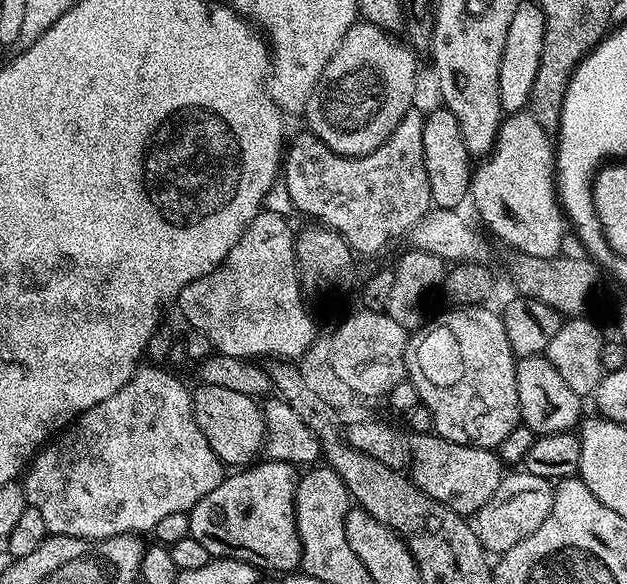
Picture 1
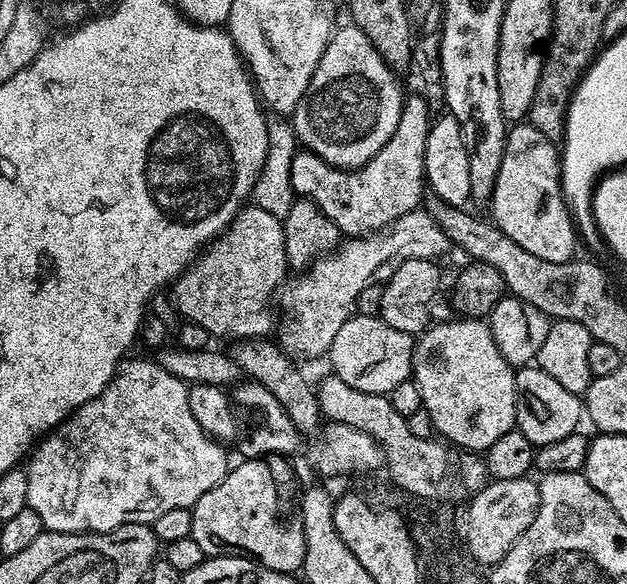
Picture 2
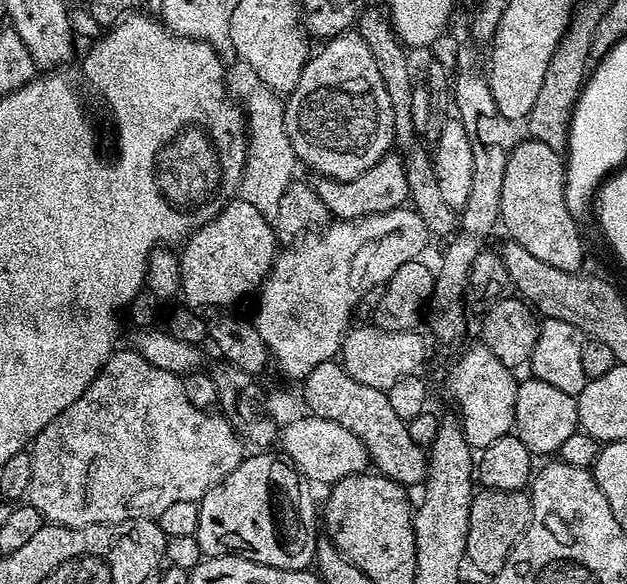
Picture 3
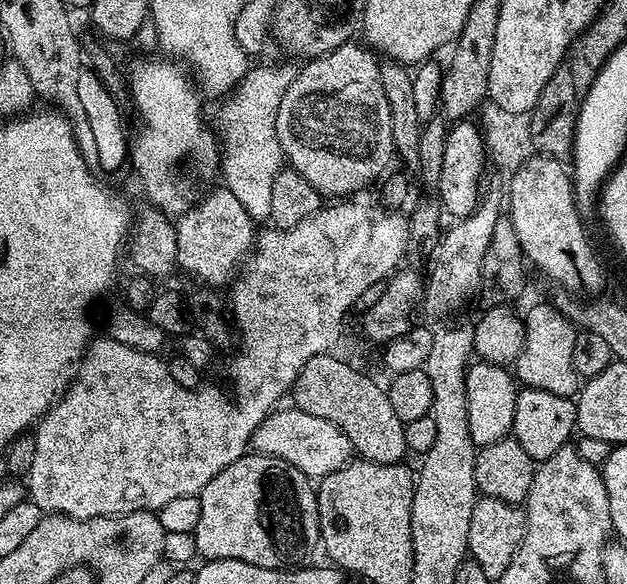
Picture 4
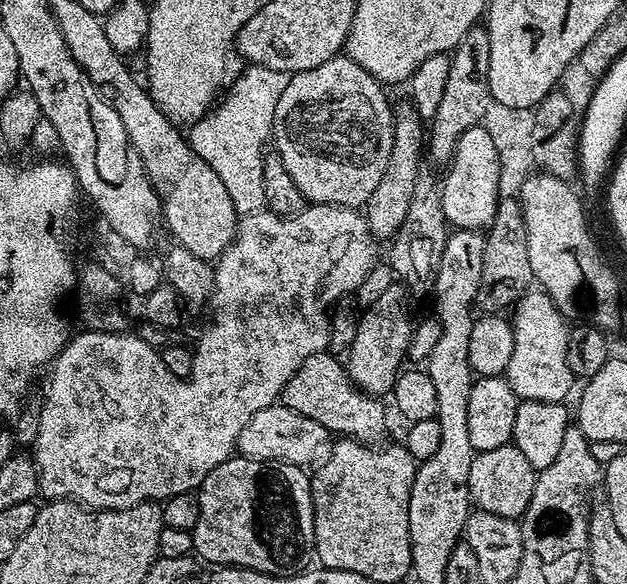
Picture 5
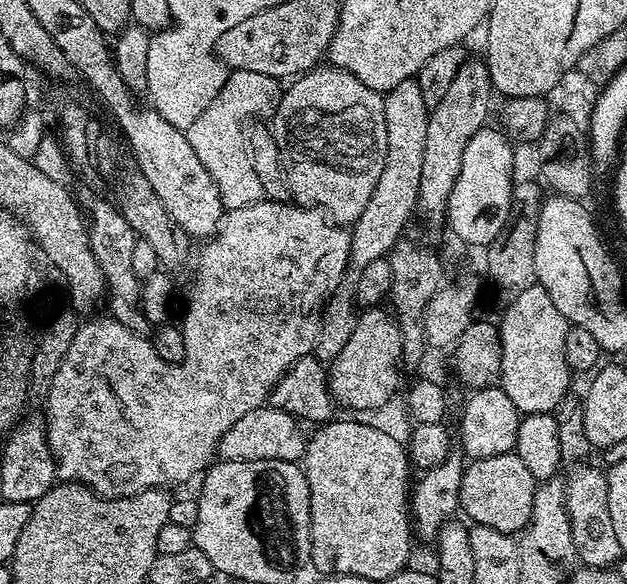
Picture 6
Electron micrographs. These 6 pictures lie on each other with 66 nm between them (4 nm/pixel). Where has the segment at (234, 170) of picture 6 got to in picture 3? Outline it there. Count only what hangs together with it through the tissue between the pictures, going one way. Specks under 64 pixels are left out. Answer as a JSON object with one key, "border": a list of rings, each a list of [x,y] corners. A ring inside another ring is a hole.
{"border":[[[256,86],[256,89],[248,96],[248,104],[246,103],[246,131],[248,134],[248,157],[244,163],[244,173],[240,179],[238,196],[239,199],[250,202],[250,206],[255,206],[258,214],[262,214],[262,218],[275,221],[282,194],[286,194],[286,190],[297,175],[296,168],[298,169],[294,146],[290,146],[290,138],[286,134],[284,100],[281,93],[271,92],[269,88],[263,86]]]}

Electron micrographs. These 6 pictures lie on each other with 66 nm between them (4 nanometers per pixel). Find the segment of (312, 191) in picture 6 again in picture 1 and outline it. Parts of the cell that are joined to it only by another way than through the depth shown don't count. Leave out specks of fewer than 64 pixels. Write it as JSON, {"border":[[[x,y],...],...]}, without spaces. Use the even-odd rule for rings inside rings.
{"border":[[[357,22],[350,30],[346,30],[346,38],[338,46],[334,58],[322,70],[322,78],[314,86],[310,94],[310,102],[306,102],[302,113],[302,120],[305,120],[307,131],[313,132],[318,139],[326,142],[330,150],[334,150],[340,156],[365,156],[386,138],[402,122],[402,118],[413,107],[416,96],[416,59],[417,53],[407,43],[395,40],[391,31],[385,30],[367,22]]]}

